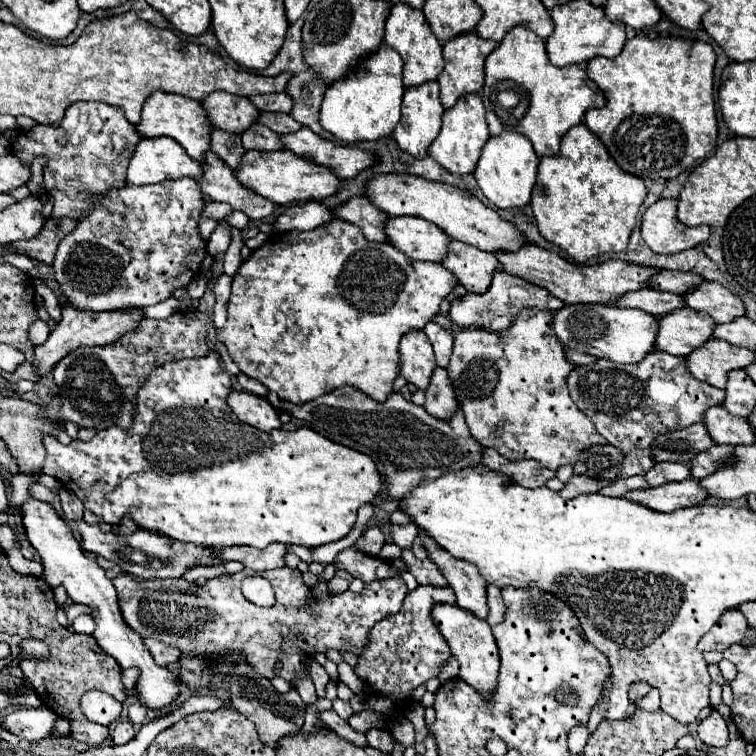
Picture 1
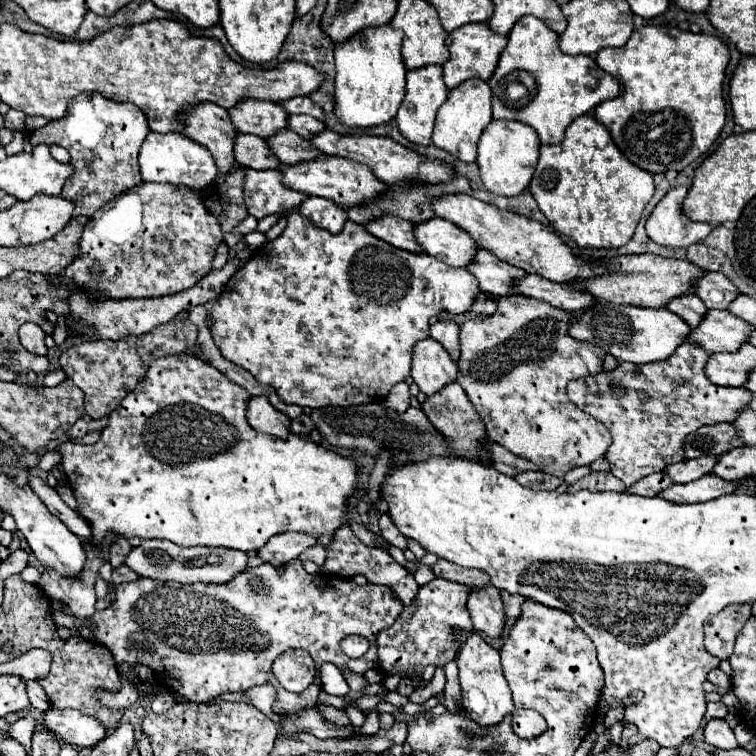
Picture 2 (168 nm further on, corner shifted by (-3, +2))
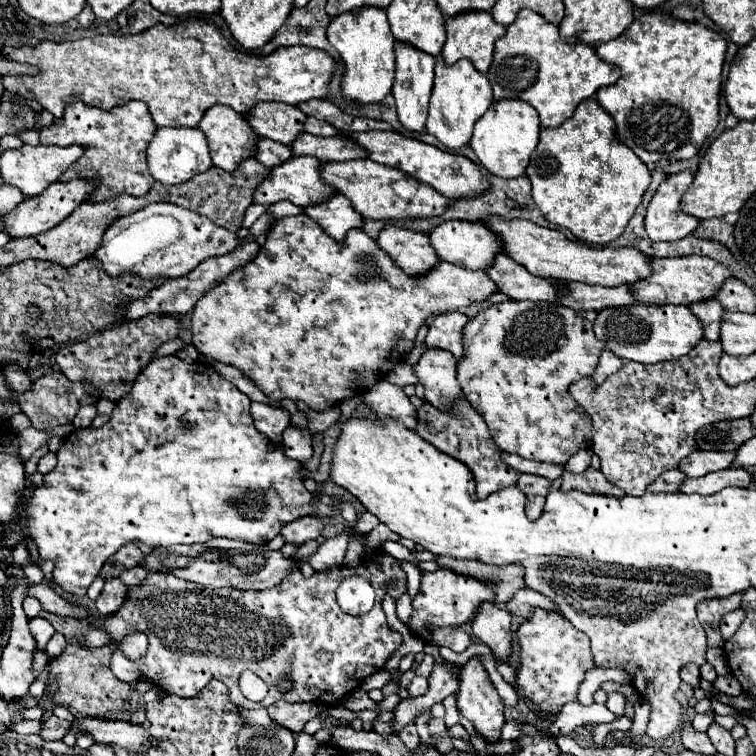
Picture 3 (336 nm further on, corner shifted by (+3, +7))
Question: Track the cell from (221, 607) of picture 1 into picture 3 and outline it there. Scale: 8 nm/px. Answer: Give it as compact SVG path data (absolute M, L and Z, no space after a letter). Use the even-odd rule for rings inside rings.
M377 549L373 555L377 561L369 557L367 565L357 567L357 575L363 575L361 571L373 571L377 602L367 615L357 617L343 613L335 601L335 589L345 573L355 573L349 567L331 567L323 573L313 573L311 579L305 579L295 569L283 585L267 591L211 589L187 583L175 575L149 573L141 587L131 589L127 605L103 621L103 631L117 643L135 631L145 633L149 651L133 663L123 655L115 655L111 671L127 683L147 677L159 689L179 697L195 697L211 679L217 679L229 689L231 701L247 709L269 707L279 699L287 703L315 701L331 707L343 701L349 691L357 689L365 677L383 669L387 659L403 643L401 633L389 627L381 607L387 595L387 581L381 573L389 573L389 595L395 601L407 591L407 575L401 563L383 549ZM247 669L269 685L269 693L261 703L245 699L239 691L239 675ZM279 675L291 675L291 691L283 693L277 689Z

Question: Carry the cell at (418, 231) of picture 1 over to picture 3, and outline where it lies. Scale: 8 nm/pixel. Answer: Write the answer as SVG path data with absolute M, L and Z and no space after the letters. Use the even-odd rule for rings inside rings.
M445 221L433 229L429 235L433 249L441 257L441 261L465 267L465 269L489 269L495 263L497 253L503 251L503 241L483 223L467 223L467 221Z

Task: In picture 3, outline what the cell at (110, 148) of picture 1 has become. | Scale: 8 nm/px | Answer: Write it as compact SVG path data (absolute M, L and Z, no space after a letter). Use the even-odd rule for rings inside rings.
M129 101L127 105L121 105L119 109L113 109L111 113L103 113L101 109L91 109L83 103L71 103L65 109L65 115L61 121L45 127L41 131L41 143L43 145L83 145L85 155L73 163L71 169L67 169L61 179L91 179L99 177L101 185L91 195L91 201L105 201L117 195L145 195L151 185L155 183L153 175L147 169L147 147L153 139L157 127L151 119L151 113L143 101Z

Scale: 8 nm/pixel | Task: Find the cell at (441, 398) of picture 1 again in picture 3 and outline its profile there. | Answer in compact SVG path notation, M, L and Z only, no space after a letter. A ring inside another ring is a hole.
M465 399L457 401L455 409L447 411L447 413L441 413L439 409L435 409L429 403L421 405L415 431L425 441L435 445L439 451L451 455L453 459L457 459L469 467L469 471L473 473L473 479L475 479L475 493L479 499L485 499L487 495L491 495L495 491L501 491L505 487L515 485L519 475L521 475L517 469L509 469L503 463L501 451L495 445L495 441L489 437L489 429L485 425L485 421L479 417L479 413L473 411L473 407Z

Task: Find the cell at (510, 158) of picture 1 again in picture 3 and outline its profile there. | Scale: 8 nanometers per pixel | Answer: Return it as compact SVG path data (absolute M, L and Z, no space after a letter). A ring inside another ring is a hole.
M519 99L495 101L487 109L487 113L475 123L475 131L473 131L469 145L477 153L481 165L491 175L497 175L503 179L513 179L513 177L519 177L525 173L525 167L529 165L529 157L531 157L533 149L537 147L539 131L541 131L539 115L529 103L519 101Z

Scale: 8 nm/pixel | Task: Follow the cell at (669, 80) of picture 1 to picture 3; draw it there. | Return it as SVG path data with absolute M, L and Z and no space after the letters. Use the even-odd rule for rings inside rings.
M661 11L641 15L617 39L597 47L603 61L621 69L619 81L599 89L597 101L615 119L619 139L643 163L691 159L699 153L719 121L725 51L727 43L717 31Z

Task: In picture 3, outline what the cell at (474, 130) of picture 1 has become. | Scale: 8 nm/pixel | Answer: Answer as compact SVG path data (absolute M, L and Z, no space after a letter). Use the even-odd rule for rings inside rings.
M439 55L435 61L435 85L429 101L429 117L427 117L427 133L435 135L449 149L461 149L469 145L475 121L485 113L485 109L493 103L491 83L479 73L469 59L461 59L453 65L447 65Z

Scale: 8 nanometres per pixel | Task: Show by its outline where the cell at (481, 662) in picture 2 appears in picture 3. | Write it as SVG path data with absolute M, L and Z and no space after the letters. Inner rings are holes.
M469 659L461 667L457 707L483 739L489 743L497 743L501 739L501 727L505 723L503 703L487 671L477 659Z

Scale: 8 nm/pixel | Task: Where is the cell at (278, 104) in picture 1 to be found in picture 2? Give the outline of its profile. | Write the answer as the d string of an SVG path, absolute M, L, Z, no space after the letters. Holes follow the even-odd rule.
M295 96L295 98L289 98L285 102L281 102L281 106L289 112L289 114L309 114L317 120L323 120L323 110L313 104L307 96Z

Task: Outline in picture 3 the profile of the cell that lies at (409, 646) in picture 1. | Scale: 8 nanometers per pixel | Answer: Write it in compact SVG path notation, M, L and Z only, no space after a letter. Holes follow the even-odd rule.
M439 567L433 573L421 575L421 591L413 601L413 615L409 621L409 629L413 635L421 637L423 641L431 641L429 631L425 629L425 623L431 623L435 627L461 627L465 621L469 621L475 611L485 603L495 601L495 589L483 581L475 581L473 577L465 577L459 573L453 573L451 569Z

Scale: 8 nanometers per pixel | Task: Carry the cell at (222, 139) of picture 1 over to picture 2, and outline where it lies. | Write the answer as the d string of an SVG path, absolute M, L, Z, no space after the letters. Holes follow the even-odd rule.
M237 132L233 142L235 160L241 162L241 166L249 166L253 170L269 170L279 164L273 154L269 154L269 148L265 146L265 140L255 134L243 134Z

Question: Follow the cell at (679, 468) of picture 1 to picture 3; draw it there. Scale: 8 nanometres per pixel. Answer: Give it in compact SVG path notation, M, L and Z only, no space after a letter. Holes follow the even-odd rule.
M697 449L695 453L691 453L689 457L685 457L679 465L679 469L687 475L687 477L703 477L711 471L721 471L731 467L735 459L735 451L731 453L723 453L723 451L701 451Z

